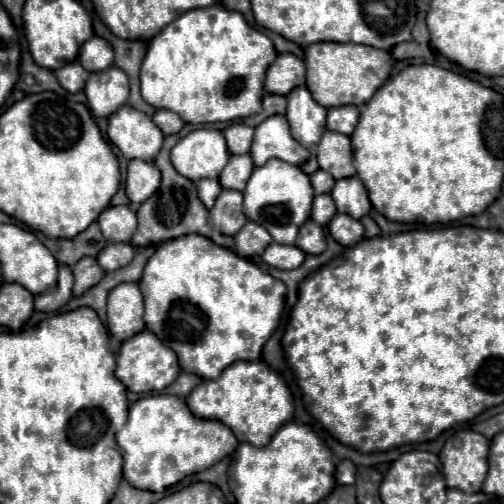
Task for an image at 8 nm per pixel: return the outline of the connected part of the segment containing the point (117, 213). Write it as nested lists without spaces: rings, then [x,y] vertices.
[[[121,205],[121,207],[107,207],[99,219],[97,219],[99,227],[101,227],[101,233],[107,241],[113,241],[113,243],[129,243],[135,229],[137,229],[137,217],[135,213]]]

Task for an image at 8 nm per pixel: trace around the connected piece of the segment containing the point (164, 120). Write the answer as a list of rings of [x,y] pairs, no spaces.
[[[167,109],[157,111],[153,115],[153,121],[155,121],[155,125],[159,125],[163,135],[173,135],[173,133],[181,131],[181,127],[183,127],[183,121],[179,119],[179,115],[173,111],[167,111]]]

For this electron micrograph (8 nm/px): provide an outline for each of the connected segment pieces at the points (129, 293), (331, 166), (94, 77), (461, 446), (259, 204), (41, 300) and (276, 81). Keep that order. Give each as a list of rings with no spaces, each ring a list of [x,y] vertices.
[[[137,283],[117,285],[107,297],[107,327],[109,333],[125,341],[145,329],[143,295]]]
[[[325,131],[321,137],[321,143],[315,149],[319,167],[327,173],[331,173],[335,179],[353,177],[353,151],[351,151],[351,139],[347,135]]]
[[[111,65],[105,71],[91,73],[85,85],[85,95],[95,117],[109,117],[121,105],[127,103],[129,97],[127,75],[115,65]]]
[[[463,429],[449,437],[439,453],[447,485],[465,493],[481,491],[487,475],[487,453],[489,439],[481,433]]]
[[[271,159],[265,165],[255,167],[253,175],[249,177],[247,187],[243,191],[243,213],[249,221],[263,225],[277,243],[291,245],[303,221],[307,221],[311,215],[313,197],[315,195],[307,173],[303,173],[297,165]]]
[[[61,265],[57,289],[51,289],[43,295],[37,295],[35,297],[35,309],[43,311],[43,313],[53,313],[53,311],[61,309],[71,299],[71,289],[73,289],[73,273],[67,265]]]
[[[291,53],[277,55],[271,69],[267,69],[265,91],[273,93],[273,95],[287,95],[291,89],[295,89],[299,85],[305,85],[303,59],[291,55]]]

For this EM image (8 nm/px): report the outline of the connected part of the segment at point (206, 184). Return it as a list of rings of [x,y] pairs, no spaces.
[[[199,179],[195,181],[195,187],[199,189],[199,199],[203,201],[203,205],[207,205],[207,209],[211,209],[211,205],[215,203],[223,189],[217,179]]]

